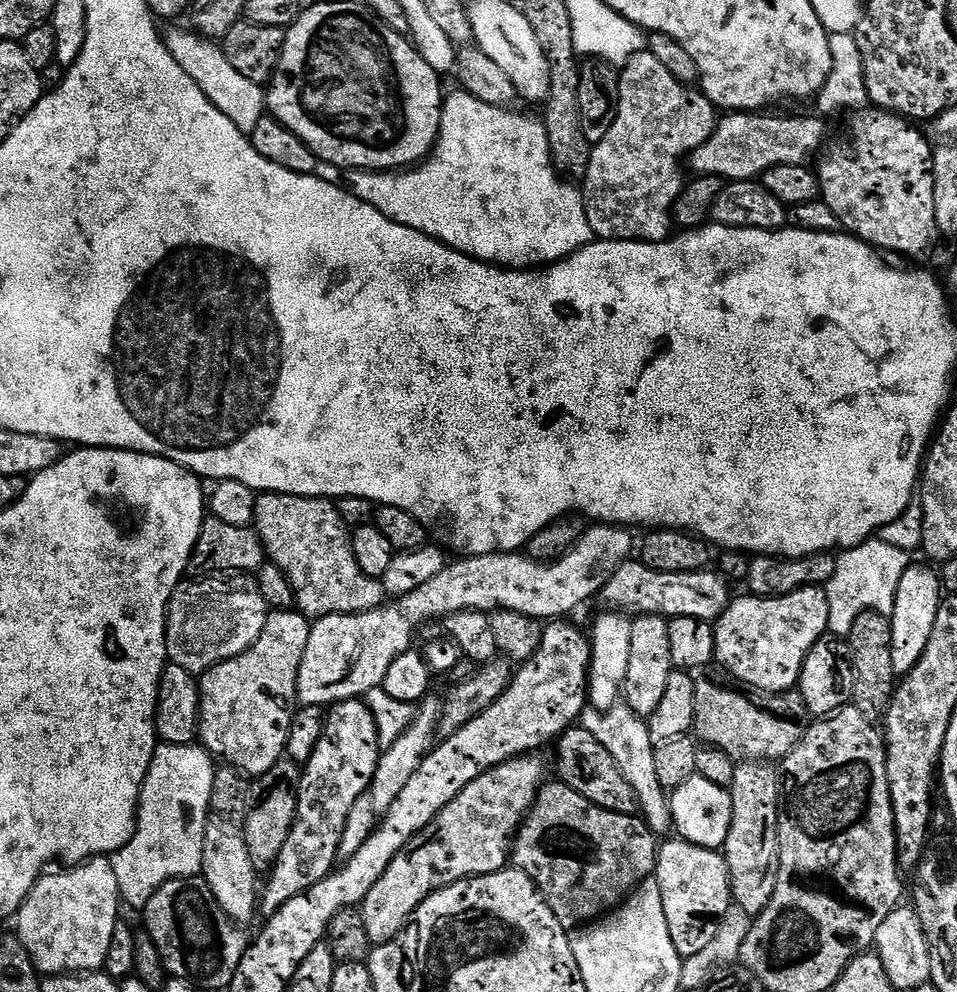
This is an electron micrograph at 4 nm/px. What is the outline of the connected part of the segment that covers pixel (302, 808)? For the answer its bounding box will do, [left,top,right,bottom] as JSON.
[258,699,381,914]

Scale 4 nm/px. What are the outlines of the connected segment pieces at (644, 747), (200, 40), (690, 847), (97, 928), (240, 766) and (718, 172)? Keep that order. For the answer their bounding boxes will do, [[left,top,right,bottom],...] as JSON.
[[579,702,674,838],[166,28,266,134],[654,838,734,958],[14,856,122,976],[198,610,311,778],[690,112,828,182]]

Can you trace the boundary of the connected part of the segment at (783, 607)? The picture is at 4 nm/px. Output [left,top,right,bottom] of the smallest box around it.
[714,588,830,692]

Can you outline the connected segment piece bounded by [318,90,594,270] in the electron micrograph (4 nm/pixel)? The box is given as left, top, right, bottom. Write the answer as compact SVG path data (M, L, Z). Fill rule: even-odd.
M456 90L453 96L451 93L445 99L440 119L440 137L436 139L436 147L433 148L432 155L419 166L412 166L399 172L396 170L345 170L333 164L321 163L318 168L319 178L322 182L338 185L339 188L343 188L344 191L356 196L362 202L374 206L374 210L386 214L386 218L390 218L395 224L410 226L414 230L428 235L431 240L445 244L447 248L458 250L462 254L472 257L473 260L482 260L486 264L499 266L505 270L536 270L541 266L555 264L557 260L565 260L566 257L574 255L579 248L586 247L594 239L592 227L586 218L584 198L581 189L575 183L565 182L552 164L550 142L546 138L543 123L539 119L531 120L530 117L523 116L520 112L512 111L516 110L490 106L486 102L474 98L469 92Z

